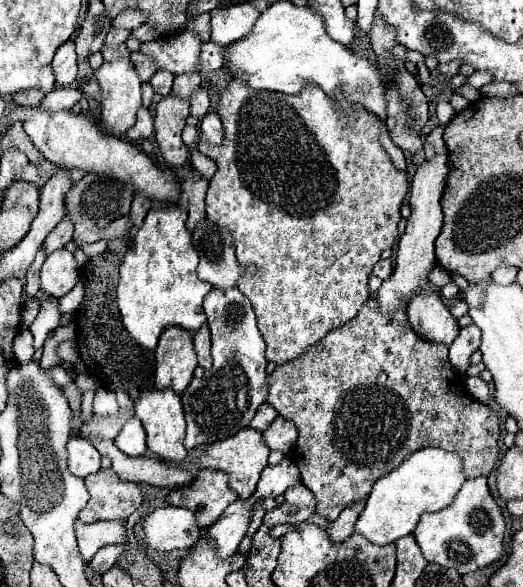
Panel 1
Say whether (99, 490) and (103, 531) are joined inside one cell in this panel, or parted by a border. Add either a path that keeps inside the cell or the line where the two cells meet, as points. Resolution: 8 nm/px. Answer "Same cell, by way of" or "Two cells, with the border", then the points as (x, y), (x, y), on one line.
Two cells, with the border (78, 521), (82, 521), (84, 524), (93, 524), (101, 521), (126, 519)

